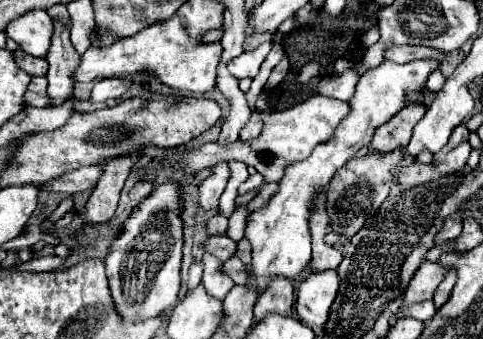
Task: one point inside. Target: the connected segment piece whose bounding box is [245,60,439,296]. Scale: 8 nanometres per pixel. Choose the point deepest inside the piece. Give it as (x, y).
(279, 234)

